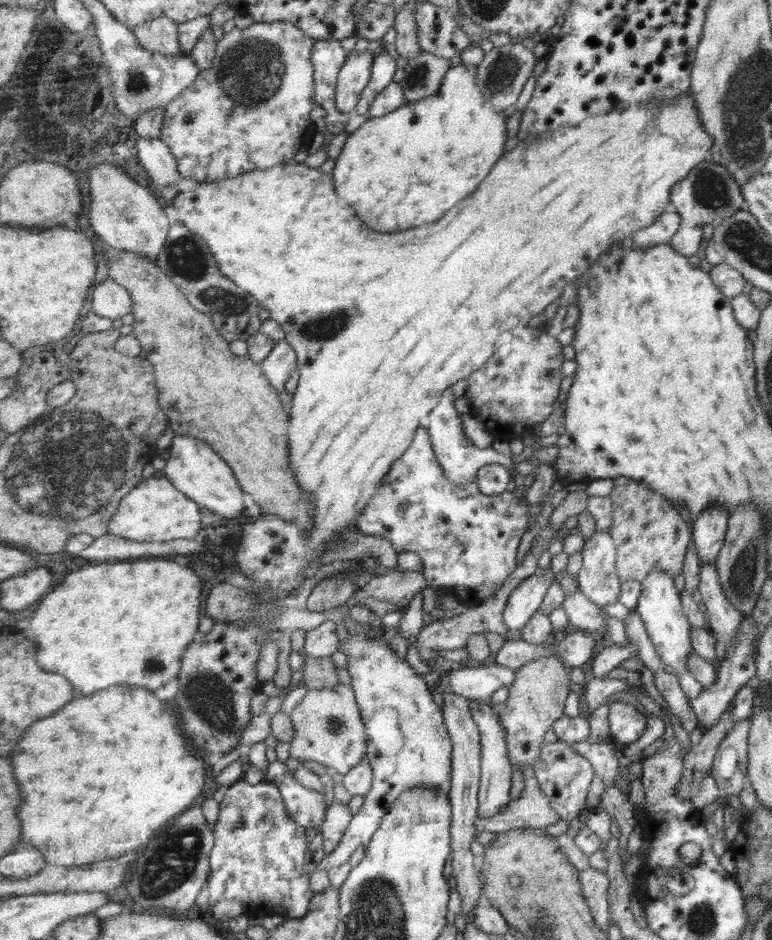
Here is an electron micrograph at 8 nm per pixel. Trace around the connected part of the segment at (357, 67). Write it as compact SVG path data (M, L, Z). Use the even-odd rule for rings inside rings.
M349 52L349 57L338 75L337 109L344 115L356 112L363 92L367 89L374 72L375 54L363 52Z

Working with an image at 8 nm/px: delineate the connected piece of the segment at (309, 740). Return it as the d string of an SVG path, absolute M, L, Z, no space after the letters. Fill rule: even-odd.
M339 684L335 689L309 689L304 699L289 714L294 727L291 756L312 760L346 775L368 753L369 735L352 686Z

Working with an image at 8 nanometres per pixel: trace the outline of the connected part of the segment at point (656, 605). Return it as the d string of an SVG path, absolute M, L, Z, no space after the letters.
M661 569L653 572L643 580L643 592L639 598L637 613L641 616L649 636L661 658L679 677L680 686L689 699L697 698L702 693L702 687L690 673L690 656L693 653L691 622L687 619L682 603L681 593L675 588L674 578Z

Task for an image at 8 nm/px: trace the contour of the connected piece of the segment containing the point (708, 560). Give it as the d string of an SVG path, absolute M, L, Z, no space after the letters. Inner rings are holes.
M711 507L697 513L692 520L693 548L699 566L714 564L723 545L728 514L725 509Z

